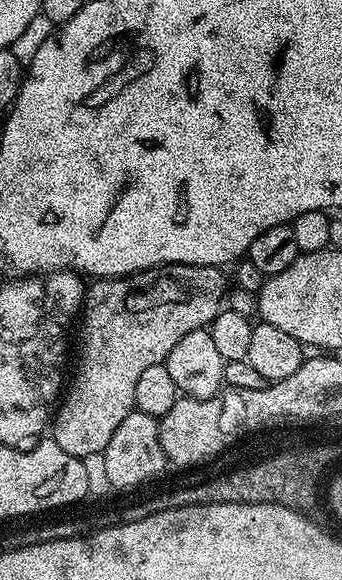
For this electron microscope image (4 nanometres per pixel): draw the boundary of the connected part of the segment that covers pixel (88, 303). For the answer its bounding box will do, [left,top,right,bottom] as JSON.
[52,264,228,458]

